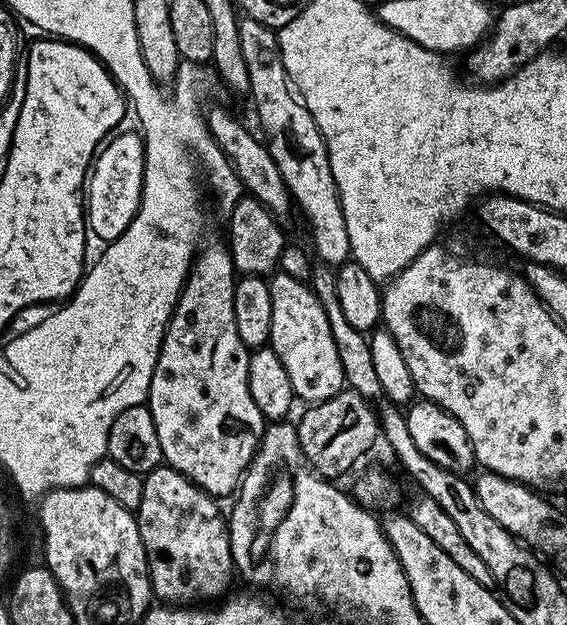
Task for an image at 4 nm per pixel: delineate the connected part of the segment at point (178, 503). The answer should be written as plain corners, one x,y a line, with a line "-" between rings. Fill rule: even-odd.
161,465
144,476
142,501
134,514
146,549
152,594
157,600
168,605
216,601
231,585
234,564
228,524
225,516
220,516
216,503
219,502
213,496
207,495
198,484
173,467

